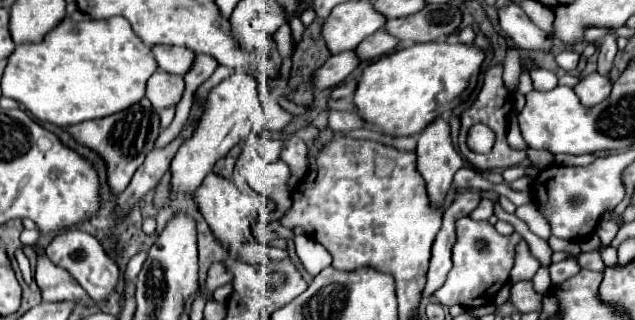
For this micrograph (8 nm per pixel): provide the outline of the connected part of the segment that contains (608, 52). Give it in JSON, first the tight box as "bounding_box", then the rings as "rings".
{"bounding_box":[597,34,618,75],"rings":[[[607,34],[601,39],[601,45],[599,45],[599,67],[597,71],[601,75],[609,75],[609,69],[611,69],[611,63],[613,63],[613,57],[618,52],[617,37],[612,34]]]}

